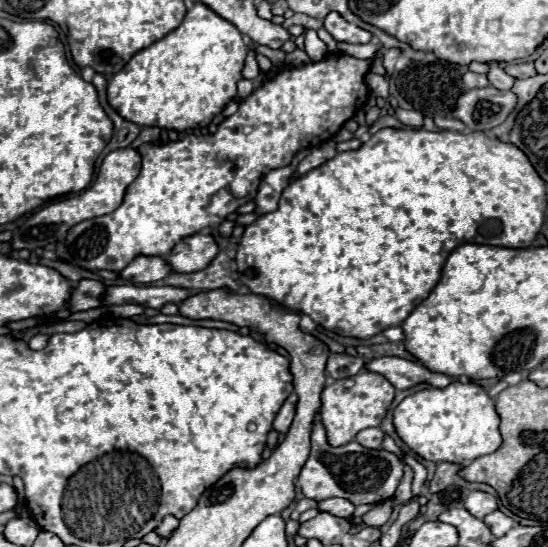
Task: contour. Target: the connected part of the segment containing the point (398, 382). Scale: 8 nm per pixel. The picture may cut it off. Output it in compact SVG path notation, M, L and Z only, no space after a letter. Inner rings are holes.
M396 356L374 358L366 364L366 368L370 372L382 374L386 380L390 380L390 384L396 390L408 390L422 382L428 382L434 388L446 388L448 384L454 382L454 378L450 378L446 374L434 374L434 372L426 370L420 362L412 362L412 360L404 360L404 358L396 358Z

